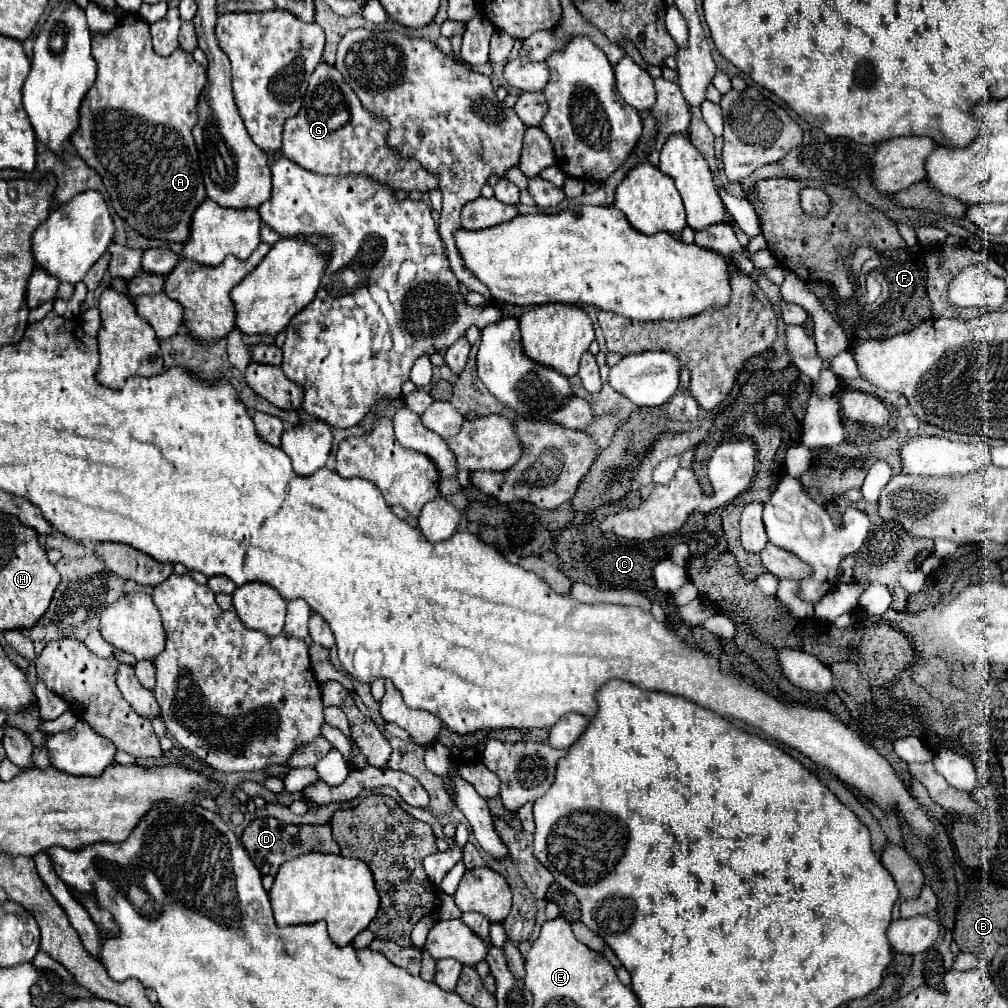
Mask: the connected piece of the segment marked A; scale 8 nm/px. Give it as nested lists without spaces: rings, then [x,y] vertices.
[[[126,15],[108,35],[92,37],[92,57],[98,61],[98,77],[80,107],[80,127],[70,143],[78,155],[104,181],[114,211],[140,235],[148,239],[188,241],[196,207],[206,199],[198,149],[192,129],[198,123],[198,99],[206,85],[206,69],[194,57],[178,49],[170,57],[154,53],[148,23],[138,15]]]

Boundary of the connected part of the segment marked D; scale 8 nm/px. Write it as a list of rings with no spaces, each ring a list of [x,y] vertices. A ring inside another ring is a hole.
[[[254,819],[252,823],[248,823],[244,827],[244,833],[240,837],[244,849],[248,851],[250,859],[254,861],[254,865],[260,869],[262,875],[276,875],[278,867],[284,861],[290,861],[292,857],[304,855],[304,853],[334,853],[338,855],[338,843],[332,837],[332,829],[330,825],[286,825],[278,819]]]

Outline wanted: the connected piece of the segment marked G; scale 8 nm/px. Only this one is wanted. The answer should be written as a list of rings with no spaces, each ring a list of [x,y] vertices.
[[[320,63],[312,77],[310,77],[310,85],[312,91],[304,97],[304,105],[300,109],[300,113],[292,119],[286,121],[284,125],[284,139],[282,139],[282,155],[294,163],[298,163],[300,167],[318,173],[318,175],[346,175],[346,173],[368,173],[372,177],[378,177],[380,181],[388,183],[392,189],[404,189],[404,191],[434,191],[438,189],[438,177],[434,173],[430,173],[428,169],[424,169],[416,159],[404,159],[400,157],[396,151],[390,149],[386,135],[388,135],[388,121],[372,115],[368,109],[362,107],[360,99],[356,97],[356,93],[348,87],[348,83],[344,81],[344,77],[340,75],[340,71],[334,69],[334,65],[328,63]]]

